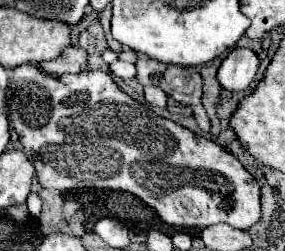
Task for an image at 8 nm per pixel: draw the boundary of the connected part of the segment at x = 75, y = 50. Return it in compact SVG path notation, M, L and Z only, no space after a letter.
M69 46L57 60L51 60L51 62L41 62L41 70L45 70L47 74L75 74L75 72L81 72L81 68L85 66L87 62L87 52L79 46Z

